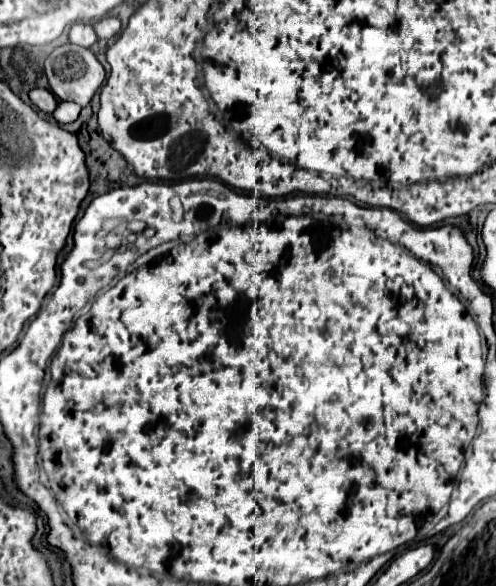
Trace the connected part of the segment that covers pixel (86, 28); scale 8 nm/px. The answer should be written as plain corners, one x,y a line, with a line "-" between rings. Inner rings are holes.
75,23
69,31
69,41
81,47
91,47
97,41
97,35
89,23

